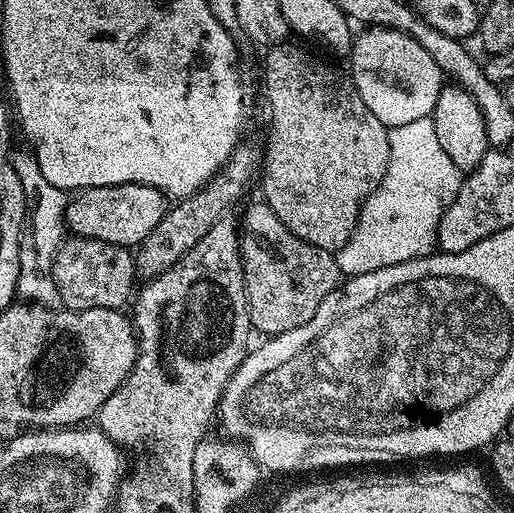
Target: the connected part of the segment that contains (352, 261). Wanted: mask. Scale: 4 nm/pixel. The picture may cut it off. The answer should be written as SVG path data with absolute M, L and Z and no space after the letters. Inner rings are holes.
M433 117L412 120L412 124L389 127L388 168L384 172L384 180L380 180L377 188L367 196L350 239L339 250L333 251L339 275L353 276L372 272L376 268L388 268L392 264L400 264L431 253L438 241L440 220L452 200L456 200L456 192L462 186L463 177L463 171L452 164L448 152L444 152L440 140L436 140Z

